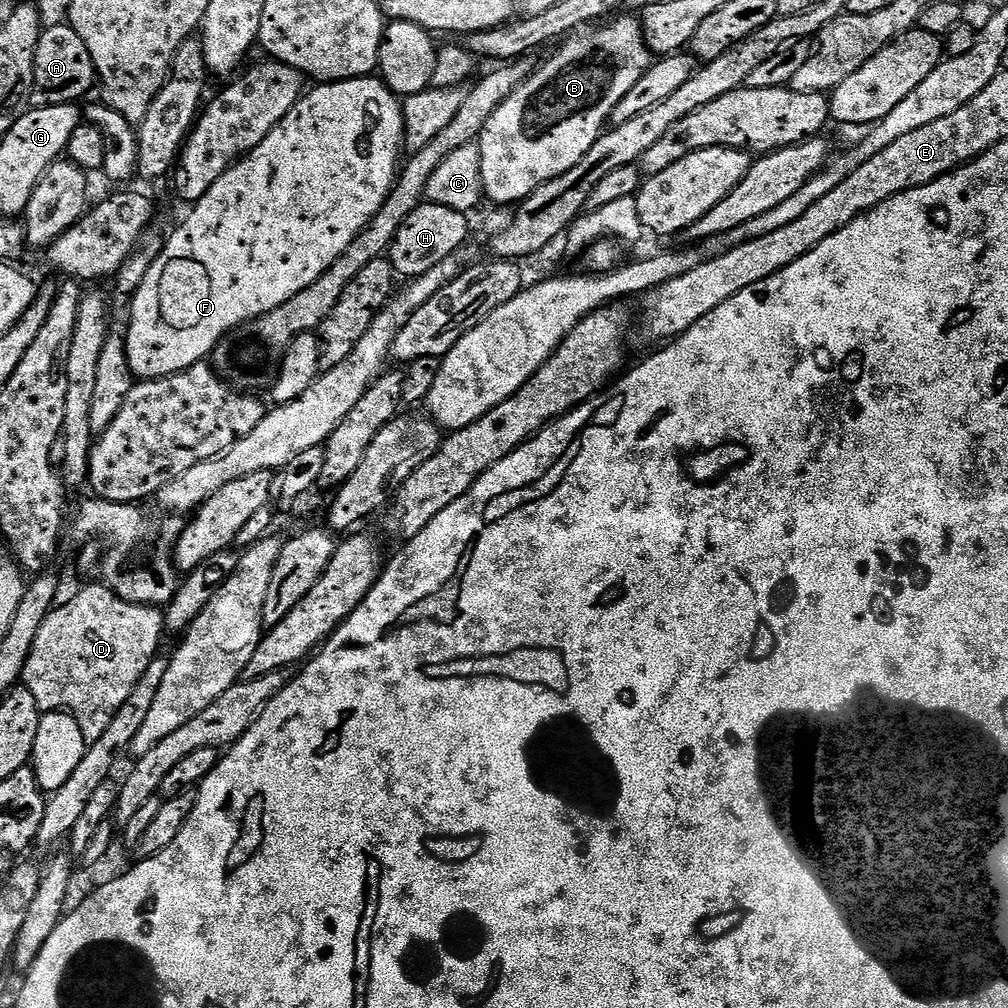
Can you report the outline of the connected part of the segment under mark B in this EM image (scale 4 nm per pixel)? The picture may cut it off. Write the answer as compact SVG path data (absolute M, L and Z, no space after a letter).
M620 14L599 26L577 31L560 46L549 60L539 61L534 73L494 110L482 130L478 141L482 154L482 182L485 197L496 203L493 205L519 205L521 200L538 190L538 186L574 170L605 131L614 106L634 90L638 78L642 78L650 66L650 53L641 21L632 14Z

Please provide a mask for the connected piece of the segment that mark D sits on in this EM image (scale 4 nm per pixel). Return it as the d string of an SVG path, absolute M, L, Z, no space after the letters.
M103 582L88 584L81 592L74 593L65 604L64 601L57 603L46 622L42 622L42 630L38 630L38 638L34 640L30 658L26 660L23 687L34 694L41 713L71 712L76 717L85 741L93 744L102 738L102 734L106 734L122 702L126 702L134 686L138 686L138 678L142 678L150 662L157 659L160 636L164 635L164 614L159 607L124 600Z

